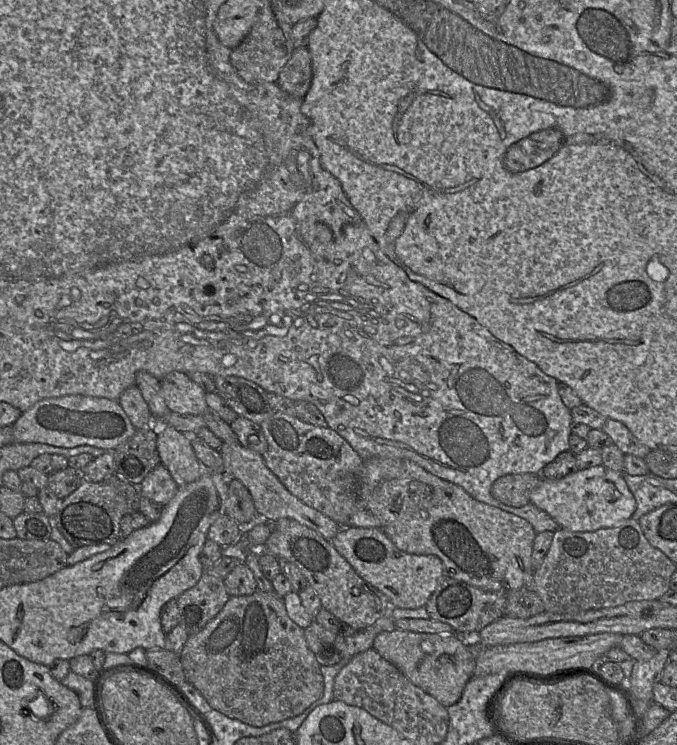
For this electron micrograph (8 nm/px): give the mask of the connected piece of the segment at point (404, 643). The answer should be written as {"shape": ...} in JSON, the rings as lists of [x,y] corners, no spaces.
{"shape":[[[395,629],[378,634],[373,649],[446,708],[461,699],[466,684],[474,675],[475,658],[468,650],[467,642],[456,633],[421,633]]]}

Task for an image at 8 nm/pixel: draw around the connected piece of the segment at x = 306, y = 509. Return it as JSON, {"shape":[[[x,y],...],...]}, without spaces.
{"shape":[[[239,442],[223,443],[218,451],[224,462],[225,474],[229,478],[241,481],[249,490],[260,518],[266,519],[267,522],[276,522],[279,519],[296,520],[300,524],[319,533],[328,541],[331,541],[340,531],[341,527],[334,520],[292,495],[278,477],[267,467],[260,453],[245,448]]]}

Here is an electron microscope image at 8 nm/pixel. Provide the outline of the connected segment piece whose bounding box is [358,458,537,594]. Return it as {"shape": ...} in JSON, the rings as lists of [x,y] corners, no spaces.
{"shape":[[[365,459],[358,475],[358,496],[360,507],[380,521],[380,529],[398,549],[409,554],[437,556],[443,562],[446,576],[484,591],[506,594],[530,585],[533,541],[537,533],[526,519],[479,502],[461,487],[404,459]]]}

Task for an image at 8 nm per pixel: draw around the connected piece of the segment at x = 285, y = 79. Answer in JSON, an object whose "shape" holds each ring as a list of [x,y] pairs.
{"shape":[[[299,47],[294,48],[276,82],[288,95],[303,99],[311,86],[312,77],[310,51],[308,47]]]}

